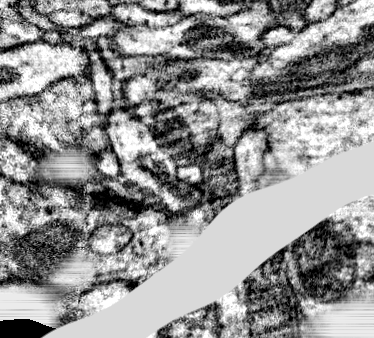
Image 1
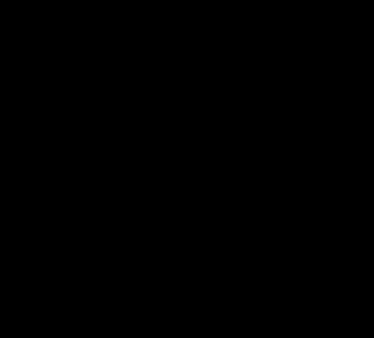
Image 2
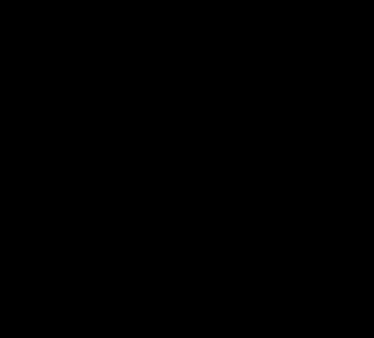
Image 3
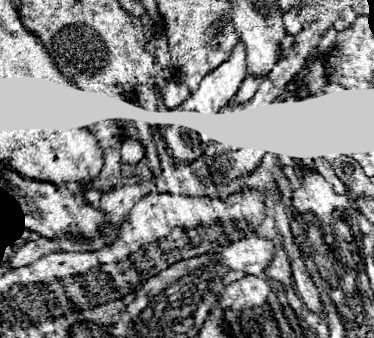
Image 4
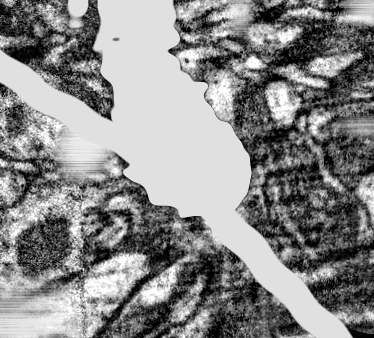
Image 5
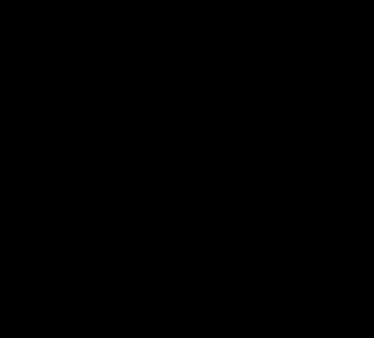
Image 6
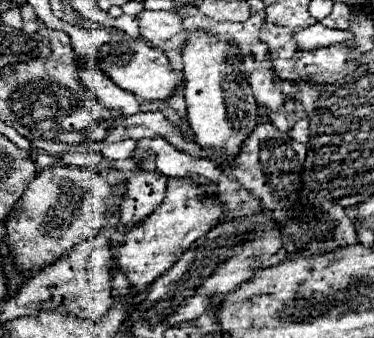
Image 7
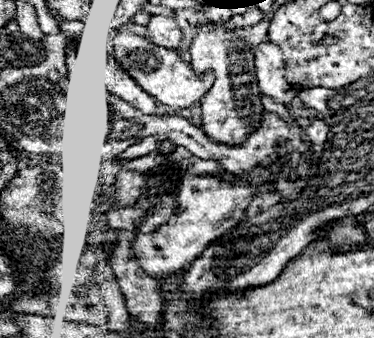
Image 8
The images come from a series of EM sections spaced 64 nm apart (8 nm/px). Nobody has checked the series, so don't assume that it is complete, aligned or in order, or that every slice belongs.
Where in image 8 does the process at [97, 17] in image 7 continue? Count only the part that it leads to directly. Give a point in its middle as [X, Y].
[69, 6]

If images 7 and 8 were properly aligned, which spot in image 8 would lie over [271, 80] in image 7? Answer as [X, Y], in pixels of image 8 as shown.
[280, 84]

